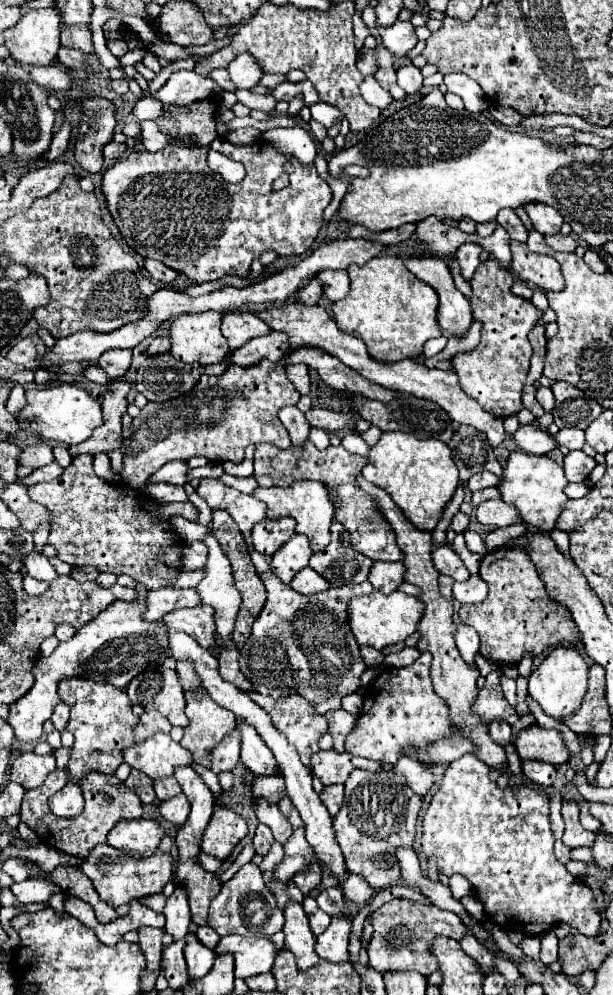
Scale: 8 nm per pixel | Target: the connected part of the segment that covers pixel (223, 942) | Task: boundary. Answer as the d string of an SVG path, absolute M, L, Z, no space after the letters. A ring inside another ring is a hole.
M230 934L220 938L216 954L232 954L236 960L236 978L248 978L254 974L270 972L278 950L270 938L242 938Z

